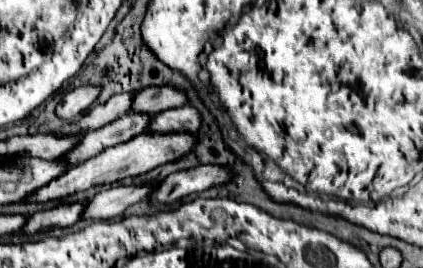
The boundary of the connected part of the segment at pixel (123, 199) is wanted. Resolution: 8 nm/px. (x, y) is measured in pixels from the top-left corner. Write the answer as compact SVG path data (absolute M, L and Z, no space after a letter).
M143 184L143 186L113 186L107 190L101 190L91 198L81 214L81 220L113 220L123 216L125 208L131 204L145 200L155 186Z

